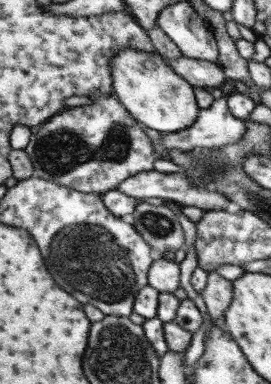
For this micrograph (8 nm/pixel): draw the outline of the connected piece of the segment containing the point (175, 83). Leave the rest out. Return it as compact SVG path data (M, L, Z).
M126 48L117 53L111 65L111 78L114 96L130 112L131 117L147 128L161 133L172 134L188 129L196 123L200 109L194 94L193 85L167 64L163 56Z

